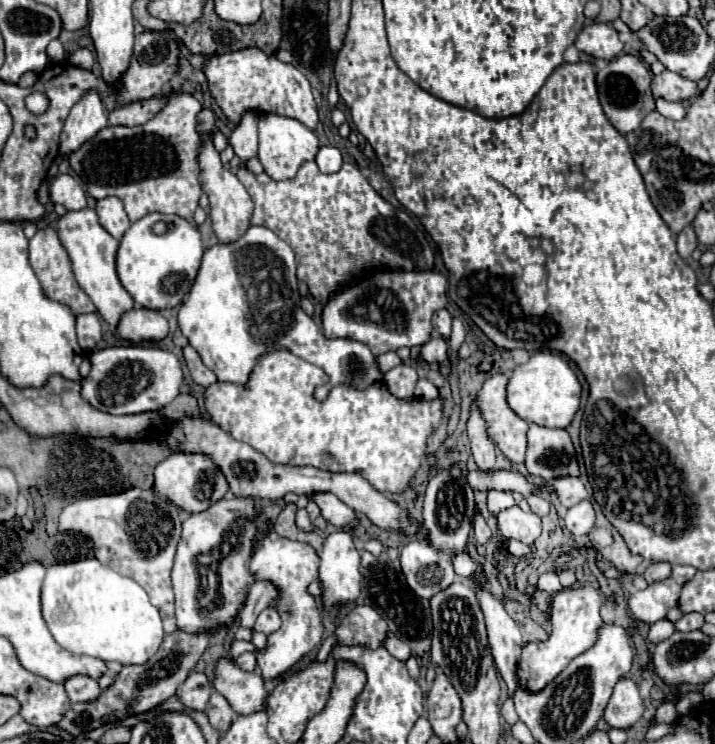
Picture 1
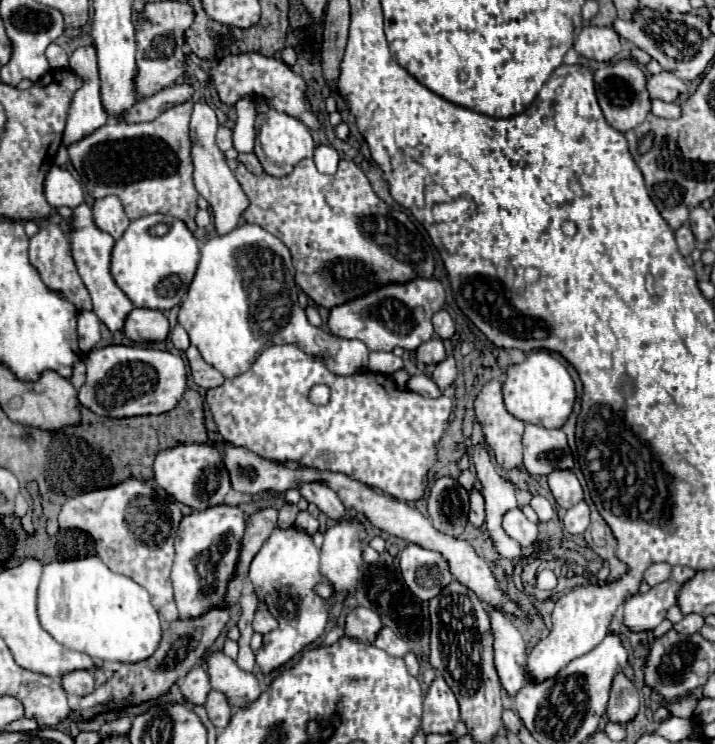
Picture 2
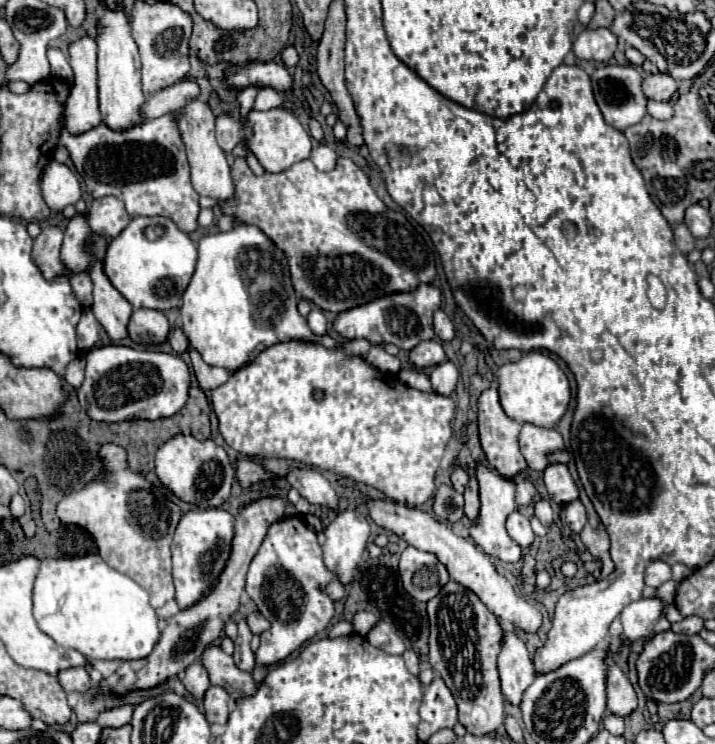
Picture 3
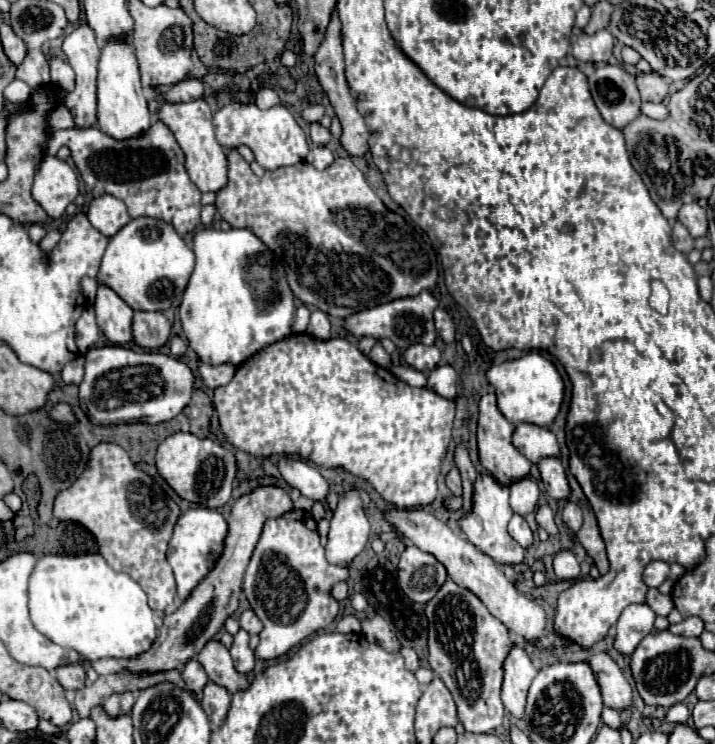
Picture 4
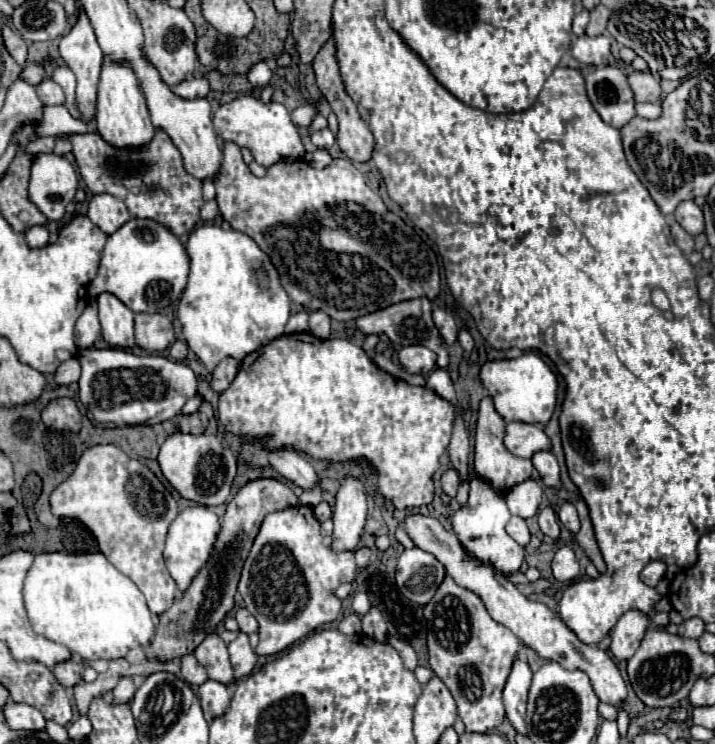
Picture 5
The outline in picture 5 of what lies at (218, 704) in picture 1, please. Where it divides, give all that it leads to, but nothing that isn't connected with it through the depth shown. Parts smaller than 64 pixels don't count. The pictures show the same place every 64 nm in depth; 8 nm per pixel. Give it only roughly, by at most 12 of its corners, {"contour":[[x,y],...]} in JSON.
{"contour":[[216,680],[198,686],[206,720],[224,714],[232,690]]}

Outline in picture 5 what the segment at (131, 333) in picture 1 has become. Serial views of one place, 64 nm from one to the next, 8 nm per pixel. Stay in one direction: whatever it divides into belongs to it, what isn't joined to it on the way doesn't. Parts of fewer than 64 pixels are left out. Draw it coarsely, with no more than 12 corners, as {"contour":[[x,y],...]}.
{"contour":[[136,314],[136,344],[162,352],[174,342],[164,314]]}

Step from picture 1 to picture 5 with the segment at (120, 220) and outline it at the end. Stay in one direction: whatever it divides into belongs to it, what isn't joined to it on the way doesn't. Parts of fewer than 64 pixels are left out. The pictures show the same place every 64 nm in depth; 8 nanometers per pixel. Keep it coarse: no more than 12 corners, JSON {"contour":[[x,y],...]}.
{"contour":[[96,194],[88,218],[104,232],[116,232],[132,216],[120,198]]}

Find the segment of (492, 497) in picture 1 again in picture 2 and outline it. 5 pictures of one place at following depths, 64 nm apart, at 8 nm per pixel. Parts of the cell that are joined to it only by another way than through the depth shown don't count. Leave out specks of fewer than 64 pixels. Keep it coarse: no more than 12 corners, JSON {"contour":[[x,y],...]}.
{"contour":[[474,446],[474,466],[486,502],[486,538],[508,560],[522,556],[502,530],[516,508],[516,486],[498,474],[484,446]]}

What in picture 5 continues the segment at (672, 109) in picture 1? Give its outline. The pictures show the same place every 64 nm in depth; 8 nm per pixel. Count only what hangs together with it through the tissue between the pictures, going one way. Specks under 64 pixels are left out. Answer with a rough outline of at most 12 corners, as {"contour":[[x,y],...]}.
{"contour":[[636,104],[640,118],[658,118],[660,104]]}

